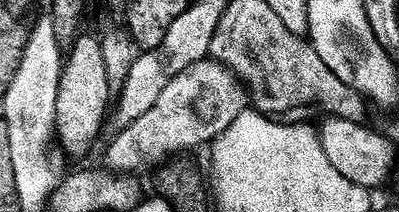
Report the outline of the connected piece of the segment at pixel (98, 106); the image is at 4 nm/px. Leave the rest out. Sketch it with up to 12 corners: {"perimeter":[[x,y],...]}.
{"perimeter":[[78,33],[61,67],[56,141],[93,146],[111,106],[100,41]]}

